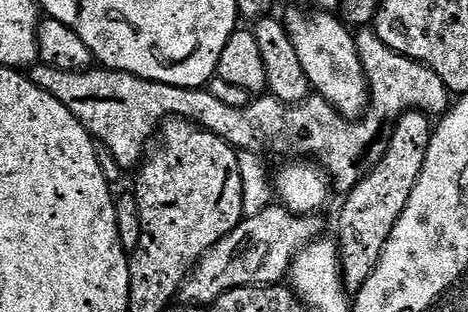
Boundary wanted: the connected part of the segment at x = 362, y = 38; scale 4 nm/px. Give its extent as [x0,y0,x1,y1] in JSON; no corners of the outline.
[27,28,451,195]

